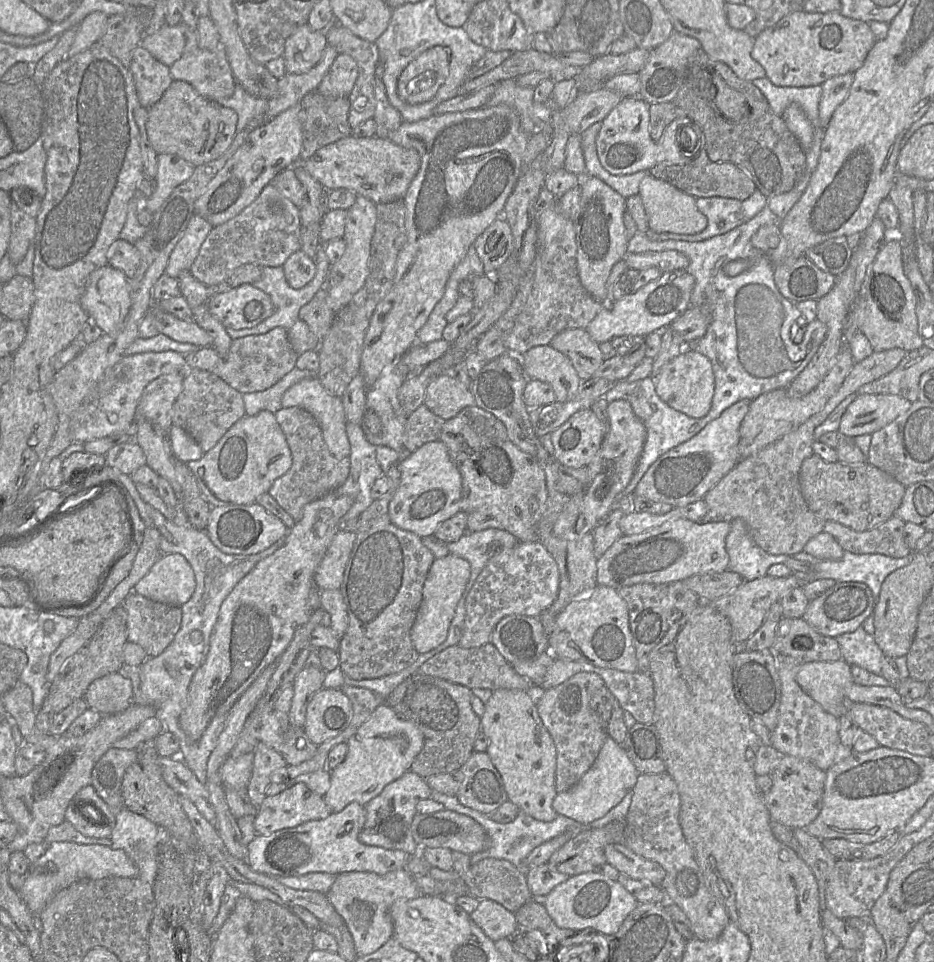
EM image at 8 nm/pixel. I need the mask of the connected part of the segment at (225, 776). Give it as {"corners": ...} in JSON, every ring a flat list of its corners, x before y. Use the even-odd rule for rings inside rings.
{"corners":[[245,753,238,757,229,756,220,769,220,776,225,790,233,789,247,792,252,775,254,753]]}

